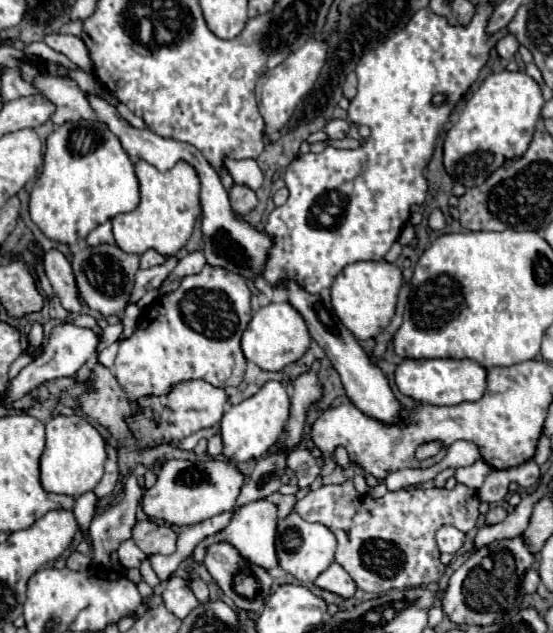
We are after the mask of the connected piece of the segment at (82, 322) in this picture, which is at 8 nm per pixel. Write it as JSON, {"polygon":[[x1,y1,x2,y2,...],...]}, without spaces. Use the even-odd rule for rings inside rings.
{"polygon":[[81,314,79,318,75,318,75,320,73,320,73,324,83,326,83,328,91,328,91,330,99,336,99,340,103,340,103,330,99,328,99,324,97,324,97,320,95,320,95,318,91,318,91,316,87,316,87,314]]}

